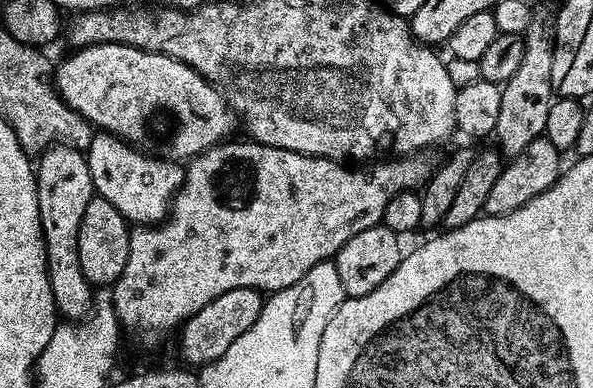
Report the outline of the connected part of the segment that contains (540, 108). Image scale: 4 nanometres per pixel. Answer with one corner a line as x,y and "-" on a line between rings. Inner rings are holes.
534,17
528,25
524,42
526,52
516,71
502,87
500,117
496,121
494,135
503,156
513,157
524,153
532,141
545,136
548,125
548,109
556,96
552,89
552,57
554,56
554,33
549,18

